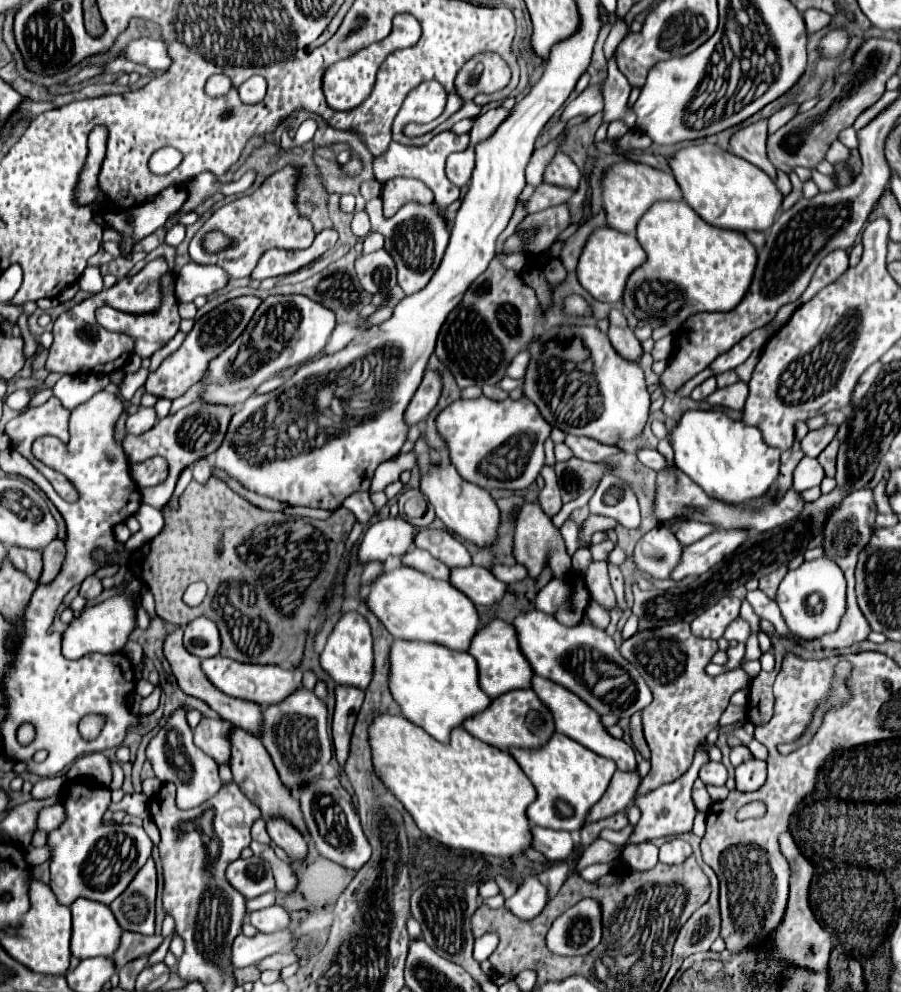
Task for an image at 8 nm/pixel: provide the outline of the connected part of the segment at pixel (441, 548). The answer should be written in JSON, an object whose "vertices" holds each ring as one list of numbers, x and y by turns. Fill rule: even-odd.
{"vertices":[[423,528,415,534,413,544,421,550,427,550,431,556,441,560,449,568,471,566,471,556,469,556,467,548,447,530]]}

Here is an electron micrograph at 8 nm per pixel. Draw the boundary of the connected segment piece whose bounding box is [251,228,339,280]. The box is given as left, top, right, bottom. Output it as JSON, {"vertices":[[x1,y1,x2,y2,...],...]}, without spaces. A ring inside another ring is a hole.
{"vertices":[[328,228,315,236,313,244,307,250,267,250,261,256,261,260,259,260,257,268,253,270,251,278,263,280,263,278,295,272,295,270,307,266,309,262,317,260,323,252,327,252,328,249,334,247,338,237,339,235,336,230]]}

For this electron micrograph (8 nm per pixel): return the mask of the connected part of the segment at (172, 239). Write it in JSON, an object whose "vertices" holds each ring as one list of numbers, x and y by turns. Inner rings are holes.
{"vertices":[[177,224,166,233,165,243,177,247,185,238,186,226]]}

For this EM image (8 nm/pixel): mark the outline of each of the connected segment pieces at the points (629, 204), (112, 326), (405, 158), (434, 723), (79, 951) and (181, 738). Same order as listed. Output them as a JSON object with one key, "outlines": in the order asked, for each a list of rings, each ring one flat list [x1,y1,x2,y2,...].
{"outlines":[[[619,162,603,176,603,208,607,212,609,226,619,232,635,232,639,218,649,210,649,206,661,200,683,200,677,180,667,172,639,162]],[[167,272,161,278,161,290,165,290,165,302,161,304,161,310,157,310,157,314,125,314,121,310,113,310,111,306,101,306,95,312,97,322,109,332,129,334,129,338,133,338,133,342,135,342,135,354,139,354,141,358,149,358,153,352,157,352,161,346,165,346,167,340,171,340,175,336,175,332,179,330,181,316,177,312,177,298,173,294,173,280,175,280,173,272]],[[451,130,449,132,439,132,429,144,425,146,403,146,399,142,391,142,387,152,377,156,375,162,373,162,373,170,375,170,375,178,379,182,387,182,395,176,405,176,405,178,417,178,421,182,425,182,433,194,435,194,435,202,441,204,441,206,449,206,451,202,455,202,459,198,459,188,453,186,447,176,445,176,445,160,449,154,453,152,461,152,465,150,469,144,469,134,453,134]],[[395,640,391,646,389,688,401,712,439,742,449,742,453,728,489,708,491,698,477,684,477,660,467,652,455,652,439,644]],[[79,898,71,904,73,936,71,954,77,958,113,956,121,938,121,926,107,904]],[[179,706,169,716,169,720,157,732,157,736,151,738,145,754,153,766,155,776,163,782,173,782,177,786,177,806,181,810,201,806,203,802,213,798,213,794,217,794,217,790,221,788,215,760,209,758,205,752,201,752,193,742,193,730,187,724,187,708,185,706]]]}

